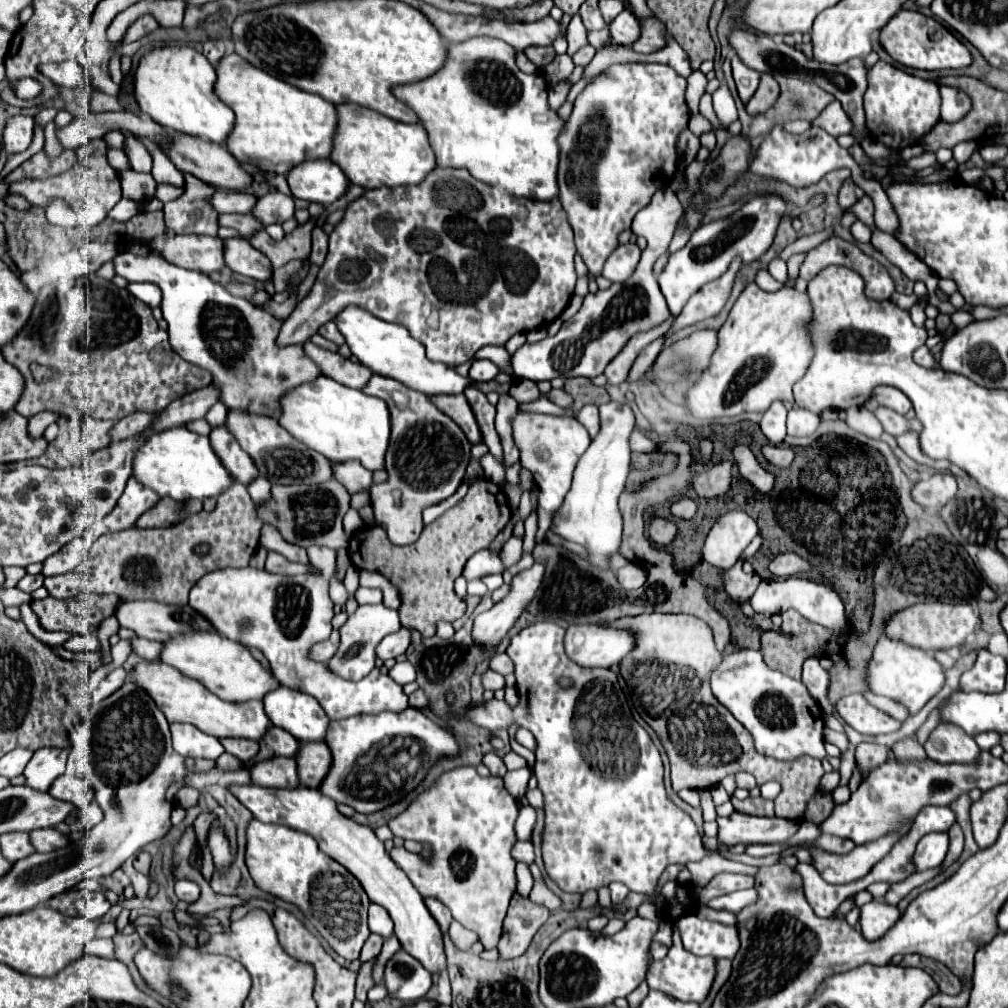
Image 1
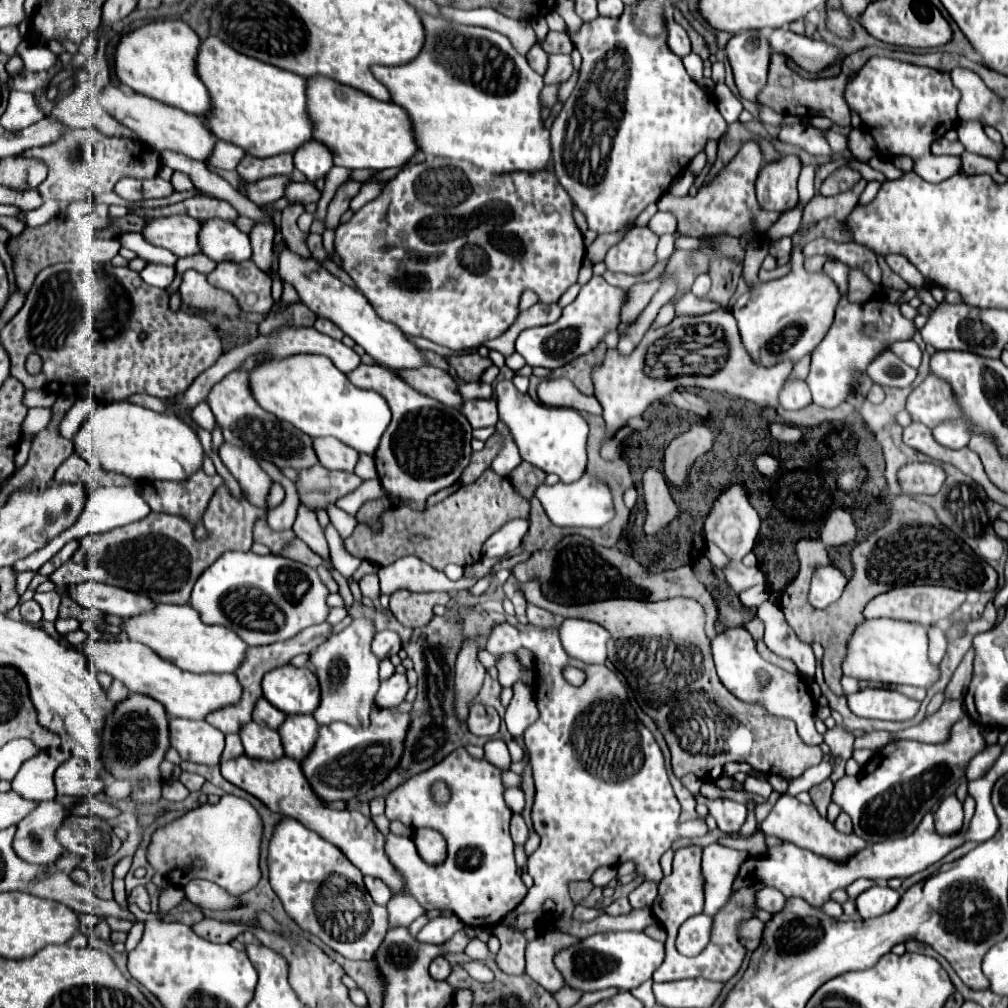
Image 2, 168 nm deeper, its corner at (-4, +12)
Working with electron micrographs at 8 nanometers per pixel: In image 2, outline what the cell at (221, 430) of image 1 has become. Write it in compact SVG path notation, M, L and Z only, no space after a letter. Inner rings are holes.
M222 443L218 457L232 473L232 477L240 483L244 497L252 505L258 505L260 509L268 511L268 493L274 481L260 469L256 459L250 453L244 453L244 449L236 449L234 445L226 443Z

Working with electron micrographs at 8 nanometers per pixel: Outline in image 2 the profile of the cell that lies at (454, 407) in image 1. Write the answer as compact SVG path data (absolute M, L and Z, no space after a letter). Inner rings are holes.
M424 365L420 369L400 369L400 371L396 371L396 375L400 375L416 391L420 391L448 407L460 409L460 405L462 405L462 397L458 395L456 381L448 375L448 371Z

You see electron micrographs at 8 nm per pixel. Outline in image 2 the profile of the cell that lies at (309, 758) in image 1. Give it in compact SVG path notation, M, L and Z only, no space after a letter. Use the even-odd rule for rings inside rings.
M286 715L278 733L284 745L284 755L302 761L316 743L318 725L312 715Z

